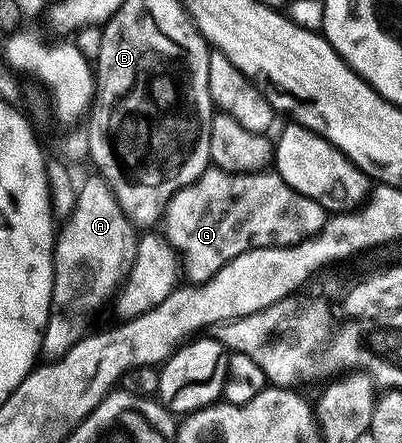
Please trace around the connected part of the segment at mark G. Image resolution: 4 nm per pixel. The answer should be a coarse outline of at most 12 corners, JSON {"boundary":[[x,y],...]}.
{"boundary":[[207,168],[160,230],[185,281],[320,232],[324,207],[273,169]]}

